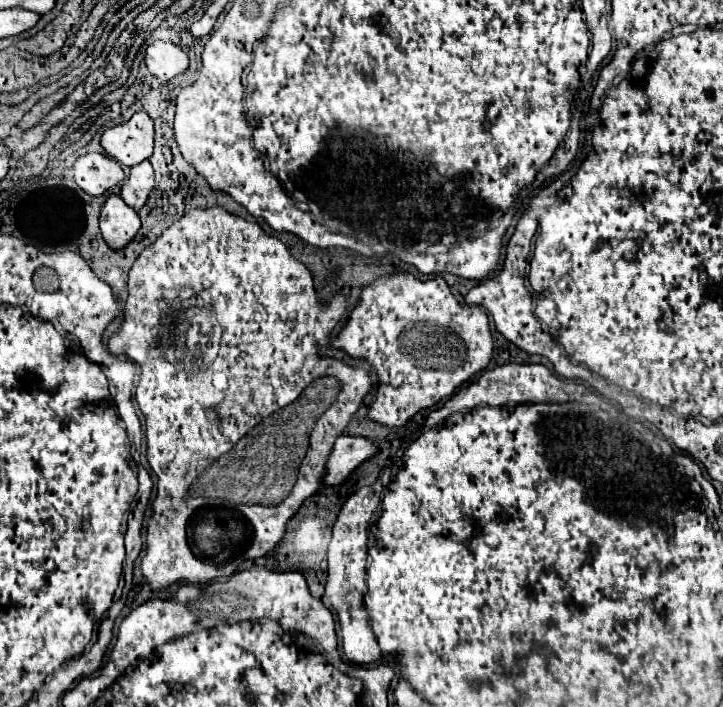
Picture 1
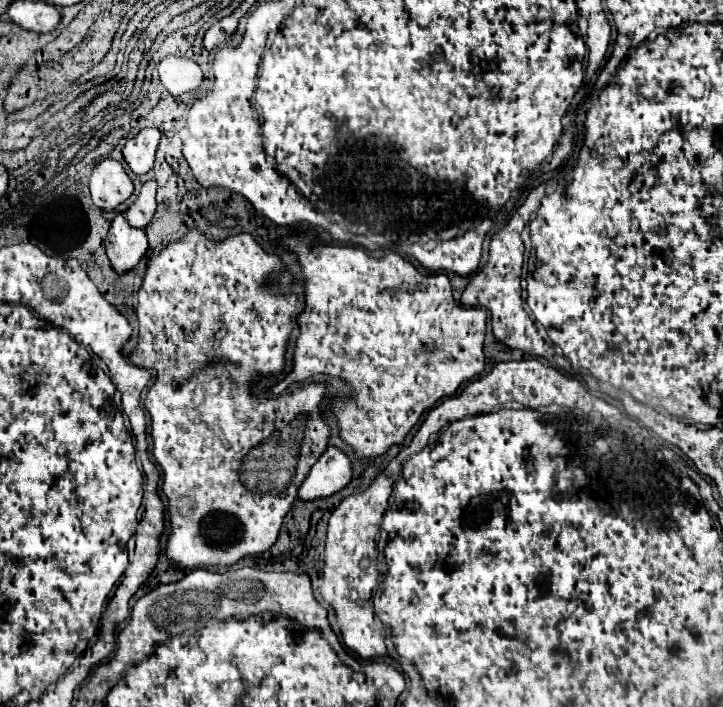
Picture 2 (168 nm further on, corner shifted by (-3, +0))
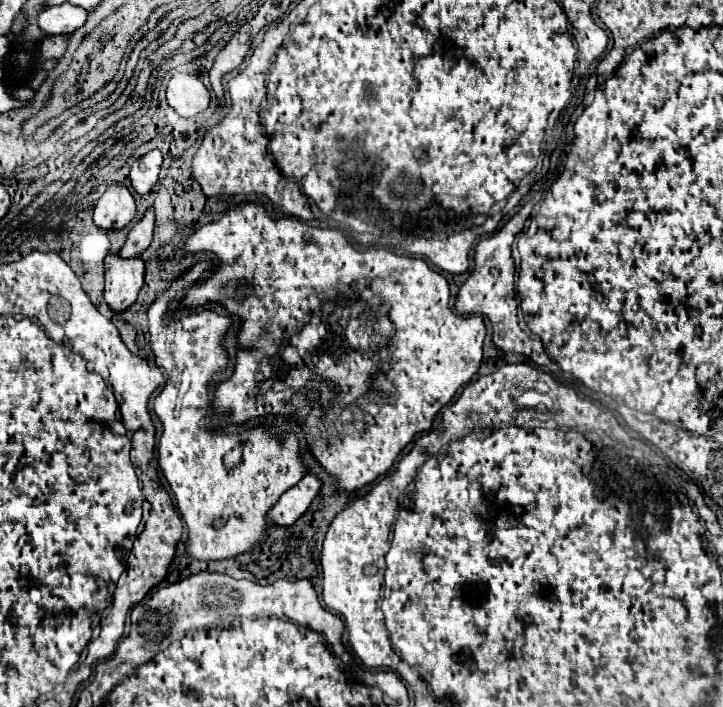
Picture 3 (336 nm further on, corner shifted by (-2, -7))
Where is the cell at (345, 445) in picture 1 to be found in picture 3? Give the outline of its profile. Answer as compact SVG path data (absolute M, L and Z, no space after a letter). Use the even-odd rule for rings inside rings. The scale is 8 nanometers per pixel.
M305 475L297 485L287 489L279 501L269 509L267 523L269 525L279 525L279 527L289 527L293 525L309 507L313 497L317 495L321 483L315 475Z

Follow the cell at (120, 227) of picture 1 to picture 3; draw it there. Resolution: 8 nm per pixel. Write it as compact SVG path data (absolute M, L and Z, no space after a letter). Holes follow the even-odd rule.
M109 255L105 259L105 303L111 311L127 311L143 287L143 261Z

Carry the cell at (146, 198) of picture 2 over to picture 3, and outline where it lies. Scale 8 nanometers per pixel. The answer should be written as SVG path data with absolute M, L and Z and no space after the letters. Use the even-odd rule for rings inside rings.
M147 209L147 213L143 215L143 219L133 225L133 229L129 231L127 243L121 247L119 255L123 259L131 259L131 257L139 257L149 245L151 245L151 237L153 237L153 209Z

